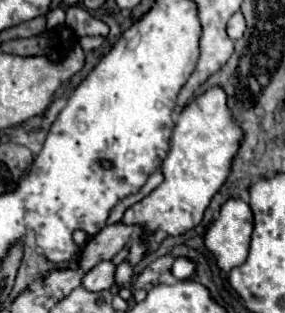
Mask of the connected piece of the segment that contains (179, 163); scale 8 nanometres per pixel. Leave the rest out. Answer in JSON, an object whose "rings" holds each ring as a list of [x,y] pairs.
{"rings":[[[216,85],[186,105],[174,127],[168,157],[162,161],[164,181],[142,201],[132,205],[124,213],[122,223],[142,225],[144,235],[152,235],[156,229],[162,229],[169,236],[176,237],[202,221],[210,199],[228,179],[232,161],[244,139],[244,131],[226,101],[226,91]]]}

